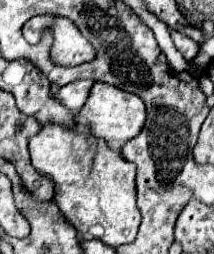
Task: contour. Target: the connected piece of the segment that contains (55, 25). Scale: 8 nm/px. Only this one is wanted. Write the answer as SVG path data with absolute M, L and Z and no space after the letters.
M39 16L28 20L22 28L23 36L29 44L39 44L45 32L49 32L53 38L51 58L59 66L75 66L95 58L91 42L83 38L73 20L61 16Z

